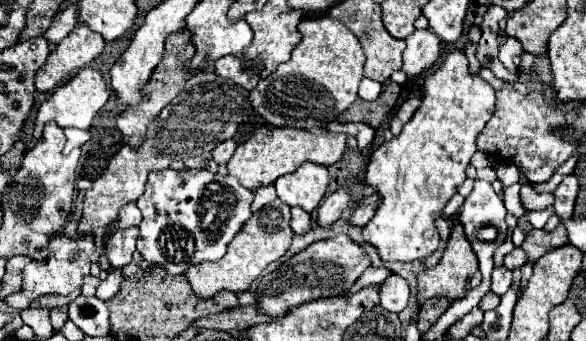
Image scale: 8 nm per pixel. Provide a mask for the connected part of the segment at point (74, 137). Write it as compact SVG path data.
M65 129L65 137L71 145L75 147L81 147L85 145L89 139L91 139L91 133L89 131L73 131L73 129Z

